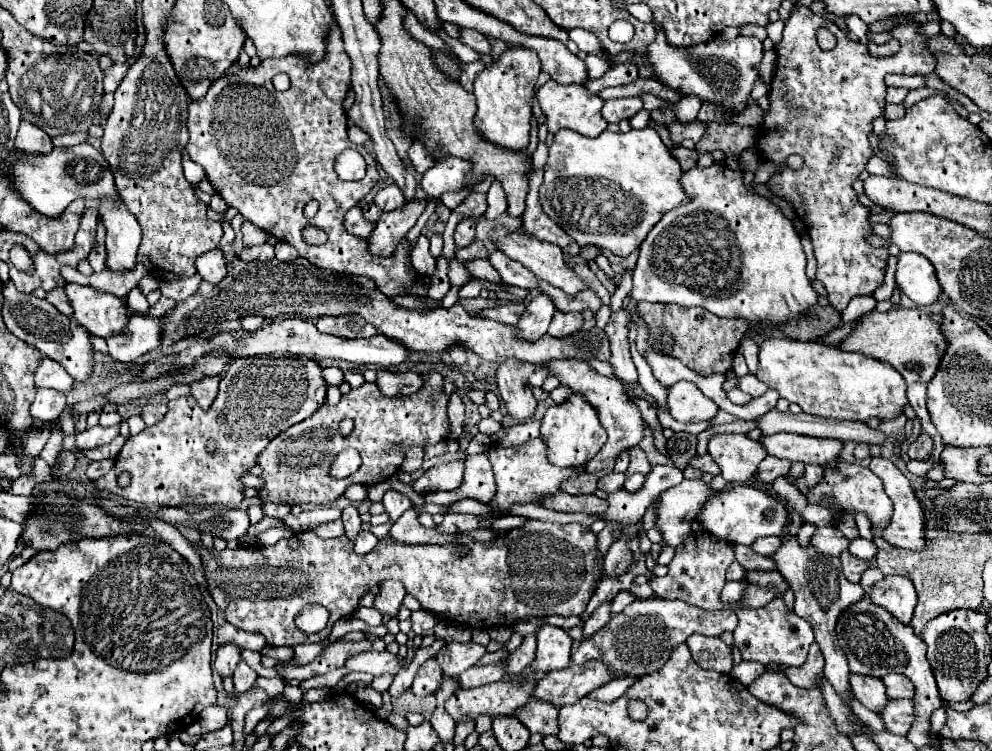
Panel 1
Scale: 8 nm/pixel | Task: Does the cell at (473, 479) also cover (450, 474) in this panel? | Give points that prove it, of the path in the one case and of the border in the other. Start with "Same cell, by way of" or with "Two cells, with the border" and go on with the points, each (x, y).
Two cells, with the border (421, 495), (427, 493), (436, 493), (439, 491), (454, 491), (460, 488), (461, 483), (464, 479), (466, 459)

